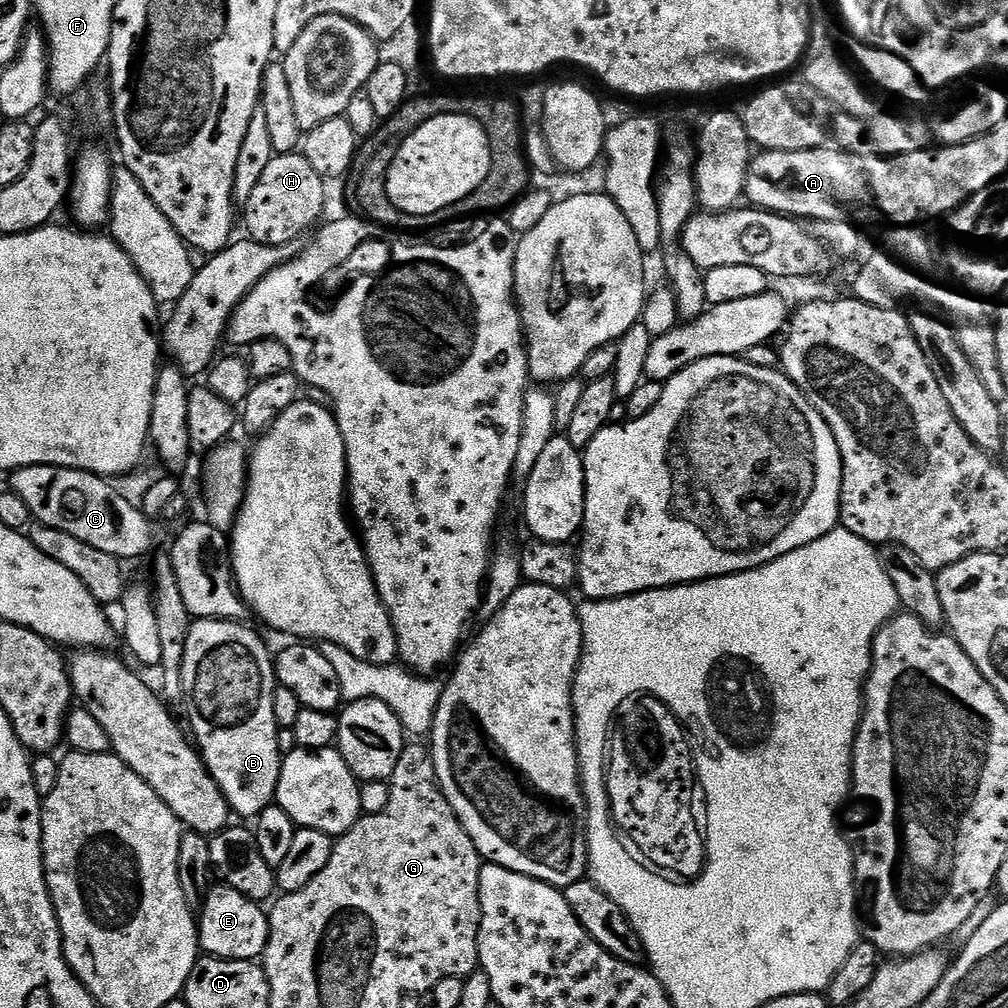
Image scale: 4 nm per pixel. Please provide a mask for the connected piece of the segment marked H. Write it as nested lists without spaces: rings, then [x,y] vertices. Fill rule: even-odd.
[[[302,154],[273,155],[270,166],[262,173],[254,194],[242,206],[247,235],[259,242],[280,248],[284,244],[299,241],[299,236],[321,223],[324,212],[324,188],[326,182],[310,167]]]

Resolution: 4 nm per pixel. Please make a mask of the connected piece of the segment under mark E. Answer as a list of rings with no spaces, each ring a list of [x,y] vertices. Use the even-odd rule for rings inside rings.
[[[227,886],[213,887],[205,895],[202,907],[198,912],[198,931],[200,947],[209,956],[218,960],[259,961],[268,944],[268,917],[257,901],[238,894],[238,890]]]

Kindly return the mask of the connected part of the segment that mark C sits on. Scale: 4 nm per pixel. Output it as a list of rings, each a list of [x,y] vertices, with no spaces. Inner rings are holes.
[[[39,464],[17,468],[11,473],[10,480],[10,491],[26,502],[35,523],[71,534],[73,538],[78,538],[78,542],[86,542],[86,546],[103,550],[121,562],[136,560],[144,555],[147,557],[153,551],[152,543],[156,540],[152,533],[153,521],[122,493],[115,492],[103,476],[83,472],[80,468]]]

